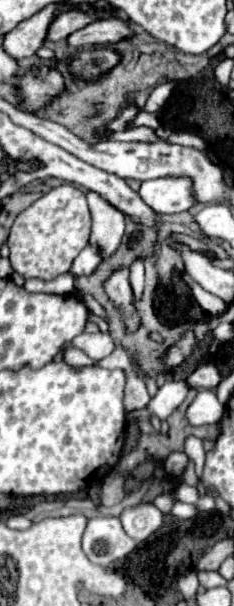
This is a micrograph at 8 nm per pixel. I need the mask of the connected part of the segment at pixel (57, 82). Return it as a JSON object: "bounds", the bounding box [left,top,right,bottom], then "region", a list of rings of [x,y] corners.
{"bounds":[17,68,63,108],"region":[[[43,68],[41,72],[29,70],[21,76],[21,88],[17,94],[25,96],[27,108],[41,108],[49,96],[57,96],[63,90],[63,76],[57,70]]]}

